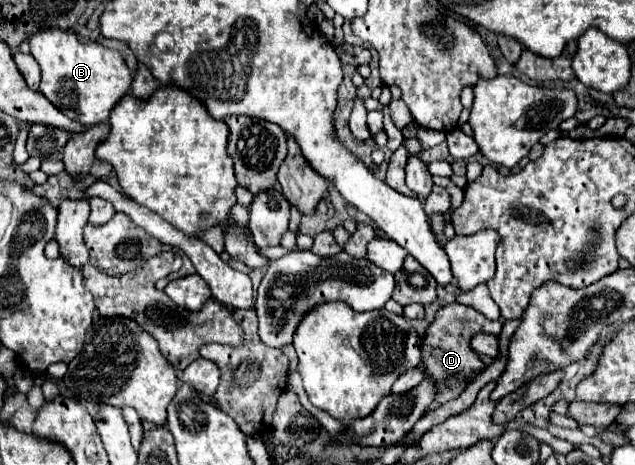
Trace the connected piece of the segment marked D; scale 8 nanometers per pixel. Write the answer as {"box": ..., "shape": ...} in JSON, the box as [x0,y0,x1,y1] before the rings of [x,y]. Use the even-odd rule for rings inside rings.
{"box":[421,303,503,387],"shape":[[[449,303],[445,307],[441,307],[435,313],[433,323],[427,327],[425,337],[421,339],[421,363],[423,363],[423,371],[429,379],[433,379],[433,383],[437,387],[441,387],[447,381],[459,381],[459,383],[469,383],[473,375],[481,373],[487,363],[479,357],[479,353],[475,353],[471,349],[471,337],[475,333],[493,333],[499,335],[501,333],[503,323],[501,321],[491,321],[485,315],[481,315],[479,311],[461,305],[461,303]]]}

